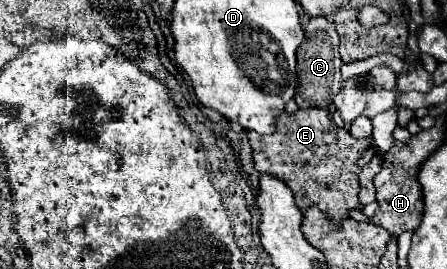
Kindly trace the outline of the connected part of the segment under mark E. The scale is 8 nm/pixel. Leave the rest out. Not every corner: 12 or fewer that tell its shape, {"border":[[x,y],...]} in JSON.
{"border":[[330,109],[248,131],[256,171],[336,227],[364,211],[356,169],[378,149]]}

